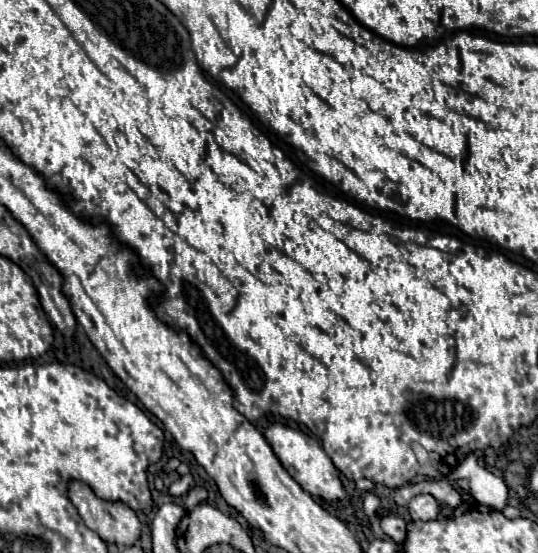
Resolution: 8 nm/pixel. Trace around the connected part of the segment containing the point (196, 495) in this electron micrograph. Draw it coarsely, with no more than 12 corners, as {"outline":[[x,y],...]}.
{"outline":[[193,487],[183,507],[189,511],[207,499],[205,487]]}

